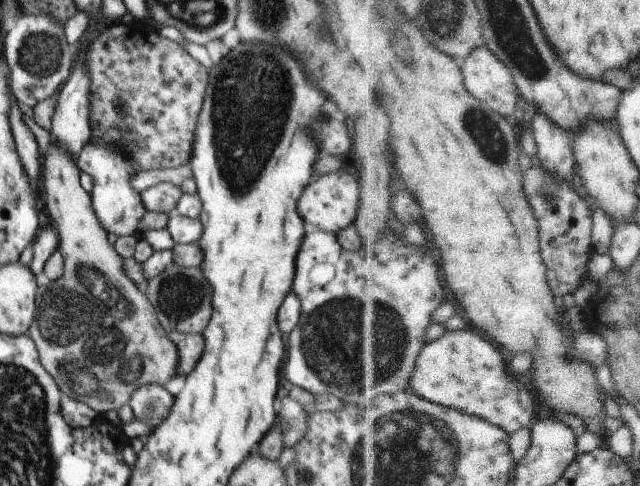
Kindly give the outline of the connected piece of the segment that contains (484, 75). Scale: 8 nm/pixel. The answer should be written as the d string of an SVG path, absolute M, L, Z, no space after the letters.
M481 44L463 62L463 70L471 94L487 102L499 114L514 118L522 94L507 63L504 63L486 44Z

